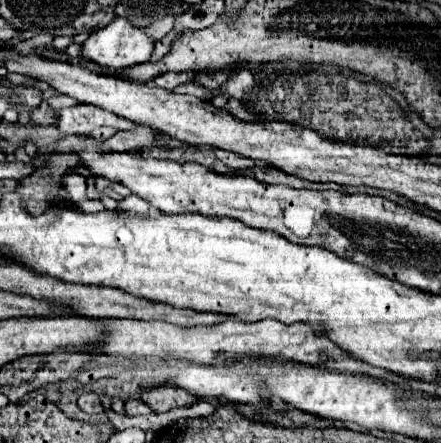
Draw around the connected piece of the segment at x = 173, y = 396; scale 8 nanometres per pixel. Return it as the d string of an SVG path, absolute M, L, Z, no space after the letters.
M156 386L142 392L142 402L146 402L156 414L168 412L178 406L190 406L196 400L198 398L190 398L184 390L178 390L176 386Z

